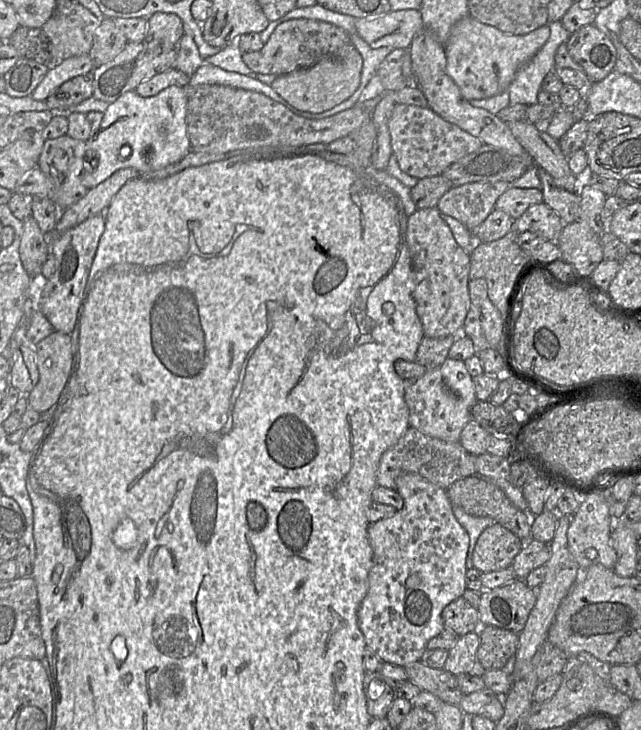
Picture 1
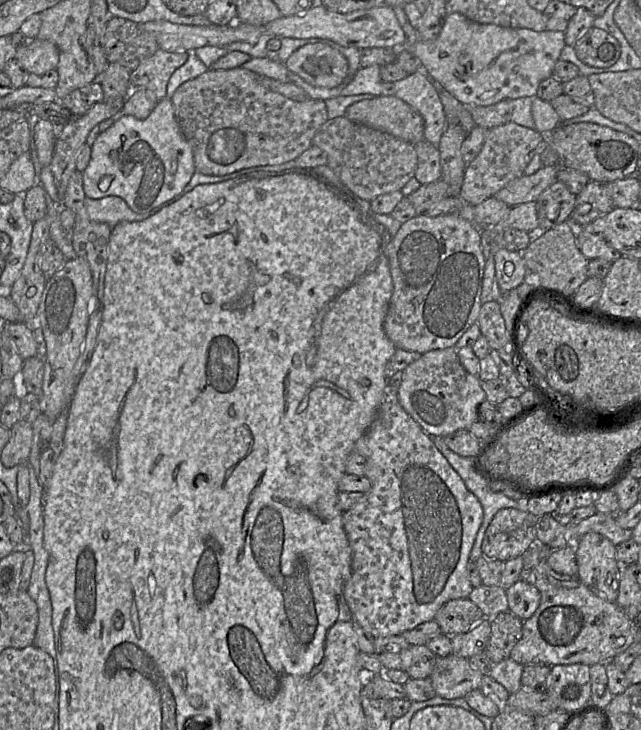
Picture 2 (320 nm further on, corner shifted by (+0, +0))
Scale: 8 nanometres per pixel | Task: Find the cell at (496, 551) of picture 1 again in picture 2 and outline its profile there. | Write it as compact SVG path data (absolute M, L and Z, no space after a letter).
M503 508L492 518L482 541L487 559L506 562L521 556L536 544L536 516L528 510Z

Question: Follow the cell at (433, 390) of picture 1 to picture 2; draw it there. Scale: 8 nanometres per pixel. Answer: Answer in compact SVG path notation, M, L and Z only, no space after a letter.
M455 347L430 350L402 371L398 402L429 436L445 437L459 429L468 429L478 421L478 407L485 400L486 394L480 379L465 370Z

